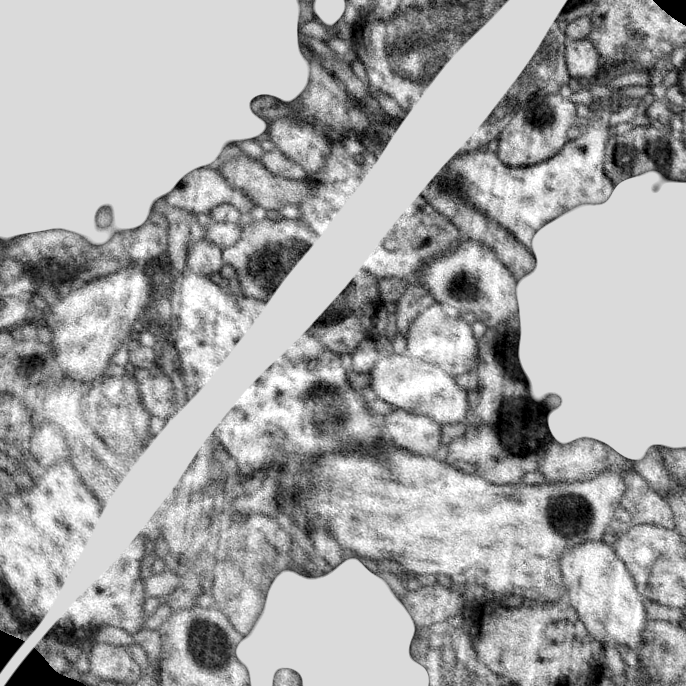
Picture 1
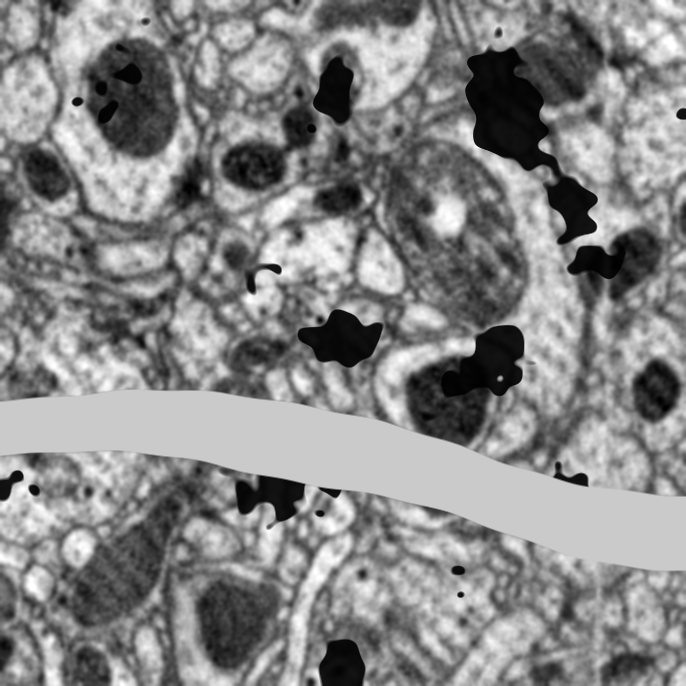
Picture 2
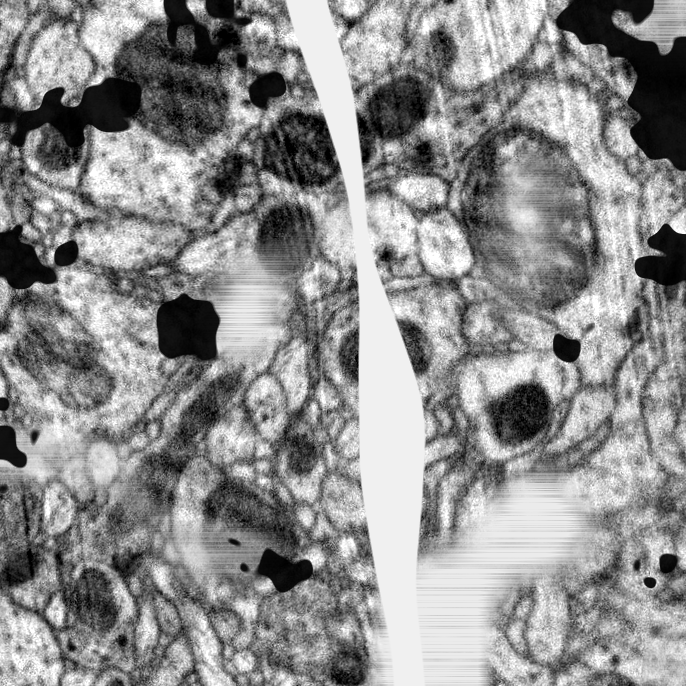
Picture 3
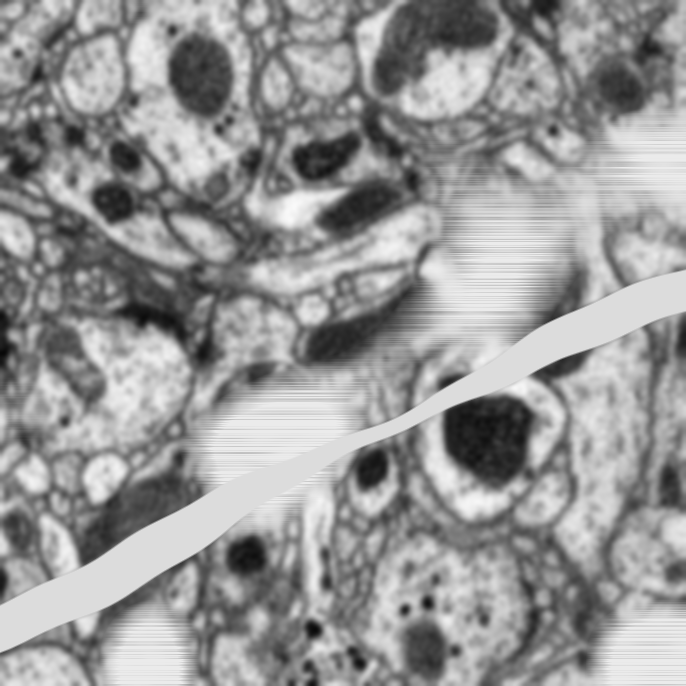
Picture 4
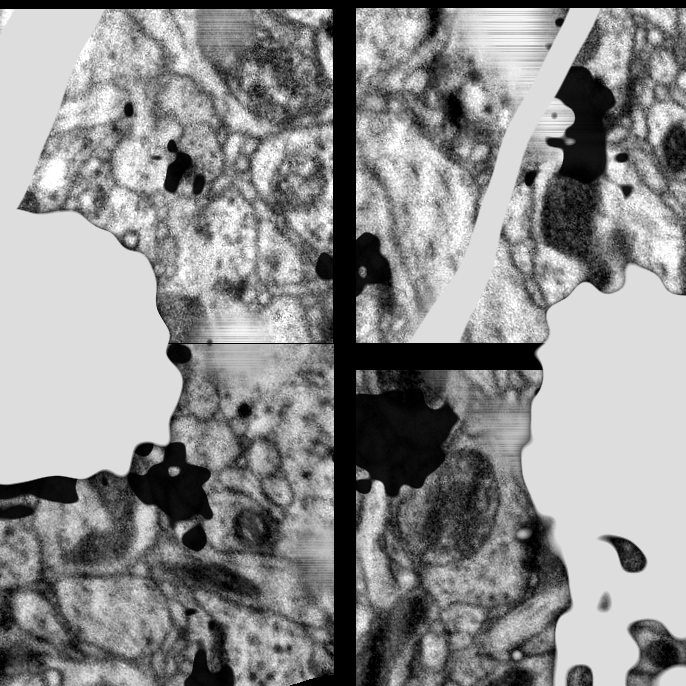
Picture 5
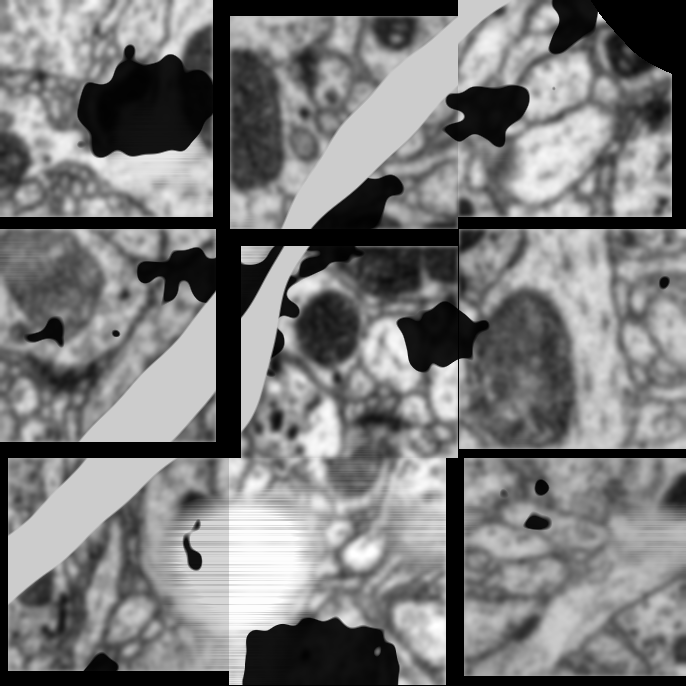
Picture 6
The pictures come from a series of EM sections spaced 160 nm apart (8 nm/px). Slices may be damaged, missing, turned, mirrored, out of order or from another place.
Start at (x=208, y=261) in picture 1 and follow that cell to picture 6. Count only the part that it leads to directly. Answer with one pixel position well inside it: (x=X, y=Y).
(x=337, y=533)

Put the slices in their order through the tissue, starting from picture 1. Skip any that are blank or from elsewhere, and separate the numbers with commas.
1, 6, 3, 2, 4, 5

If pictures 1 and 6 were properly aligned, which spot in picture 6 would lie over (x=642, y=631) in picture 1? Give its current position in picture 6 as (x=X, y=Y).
(x=622, y=87)

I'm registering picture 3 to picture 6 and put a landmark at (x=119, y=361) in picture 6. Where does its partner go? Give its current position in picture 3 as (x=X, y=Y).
(x=178, y=377)

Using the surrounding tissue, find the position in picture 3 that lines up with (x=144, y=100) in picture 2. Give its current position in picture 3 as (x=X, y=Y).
(x=186, y=88)

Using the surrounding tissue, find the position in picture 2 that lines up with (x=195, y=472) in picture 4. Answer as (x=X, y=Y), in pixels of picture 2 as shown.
(x=163, y=550)

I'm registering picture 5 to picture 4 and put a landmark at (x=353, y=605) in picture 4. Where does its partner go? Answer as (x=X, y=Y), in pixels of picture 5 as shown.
(x=635, y=33)

